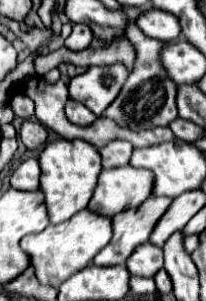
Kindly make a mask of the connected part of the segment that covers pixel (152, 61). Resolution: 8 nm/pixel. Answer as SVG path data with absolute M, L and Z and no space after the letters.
M128 25L126 37L134 45L134 51L136 51L134 69L132 69L126 85L122 87L120 95L104 111L104 117L110 117L118 125L130 127L130 129L152 129L158 125L168 125L170 121L174 121L178 117L178 111L176 111L178 87L174 87L174 81L170 81L170 75L166 75L166 69L160 63L160 51L162 51L162 45L166 45L166 43L146 37L136 25Z

